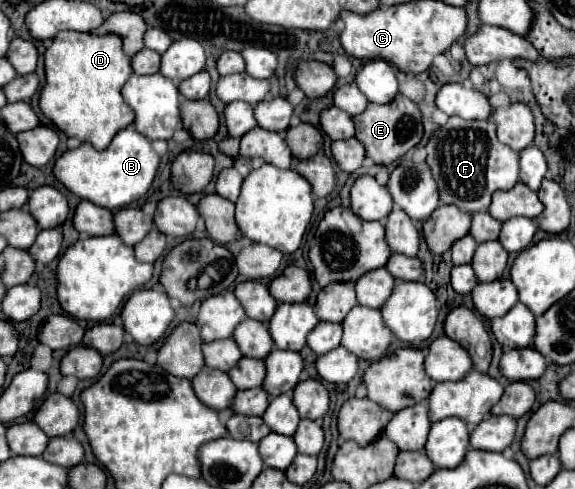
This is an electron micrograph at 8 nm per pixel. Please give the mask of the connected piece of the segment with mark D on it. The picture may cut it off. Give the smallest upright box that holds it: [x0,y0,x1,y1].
[40,31,134,149]

